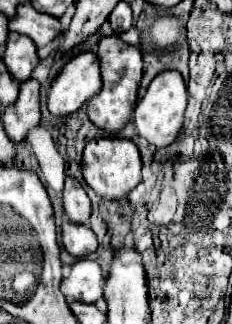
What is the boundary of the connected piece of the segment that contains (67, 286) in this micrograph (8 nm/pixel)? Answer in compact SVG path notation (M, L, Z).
M92 259L76 261L70 275L62 279L60 289L68 301L96 303L102 297L104 289L104 275L100 265Z

